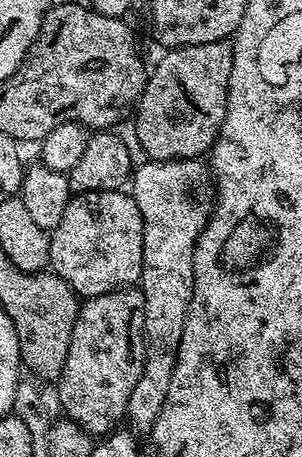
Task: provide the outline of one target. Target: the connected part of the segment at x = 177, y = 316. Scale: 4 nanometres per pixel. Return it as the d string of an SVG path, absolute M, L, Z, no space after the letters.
M202 158L143 161L133 171L133 194L143 218L143 274L147 352L143 372L127 402L126 418L136 432L150 432L167 400L169 381L177 365L187 310L195 292L195 246L211 217L217 198L213 172Z

